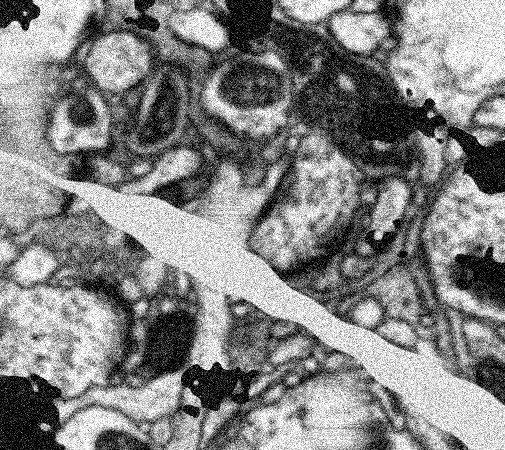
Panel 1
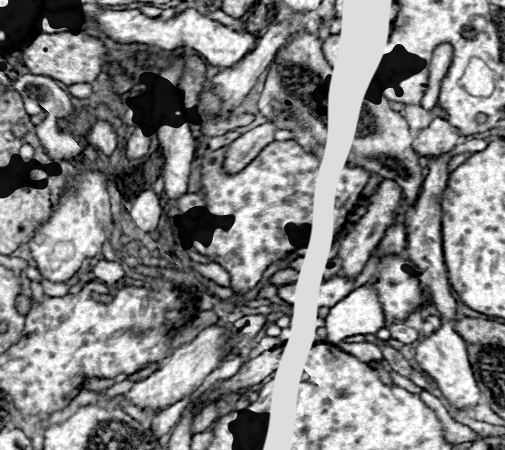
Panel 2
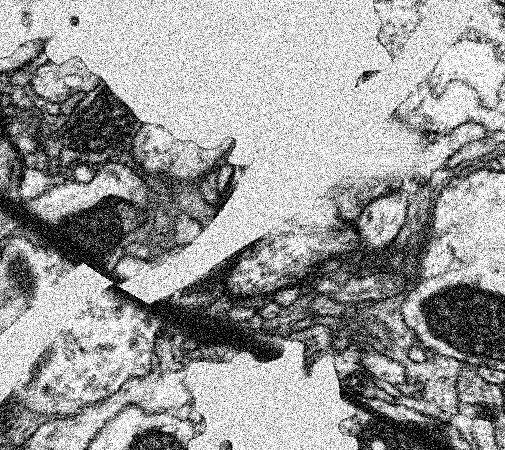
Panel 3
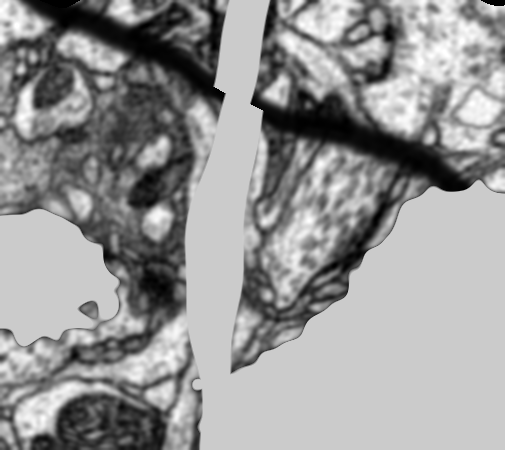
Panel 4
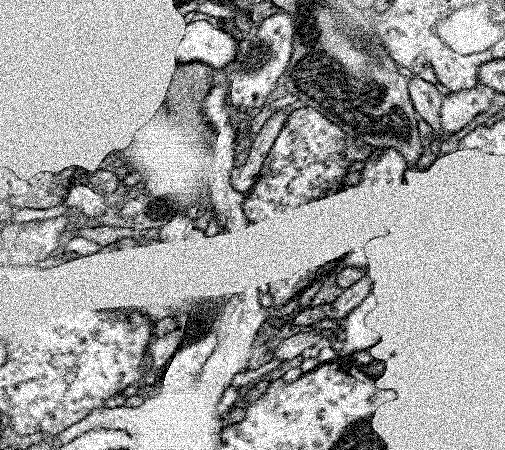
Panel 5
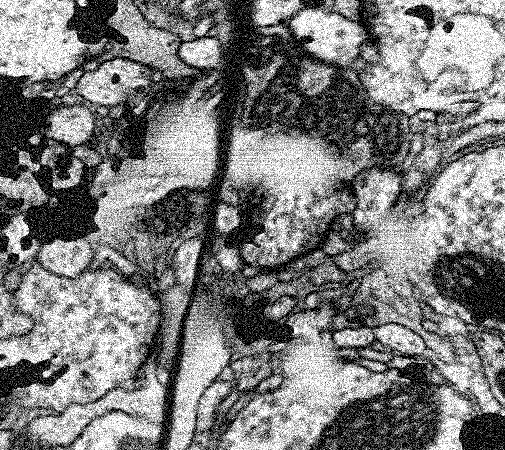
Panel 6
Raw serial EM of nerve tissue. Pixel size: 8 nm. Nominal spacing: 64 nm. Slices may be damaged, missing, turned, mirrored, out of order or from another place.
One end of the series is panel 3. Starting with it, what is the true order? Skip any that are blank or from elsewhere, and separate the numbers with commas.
3, 6, 1, 5, 4, 2

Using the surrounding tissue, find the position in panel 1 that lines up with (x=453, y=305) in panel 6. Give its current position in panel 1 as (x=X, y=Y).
(x=455, y=297)

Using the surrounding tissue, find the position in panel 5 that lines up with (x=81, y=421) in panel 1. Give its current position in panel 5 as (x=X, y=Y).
(x=77, y=448)

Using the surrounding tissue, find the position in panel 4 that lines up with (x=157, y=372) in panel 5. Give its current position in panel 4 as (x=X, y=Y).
(x=141, y=322)

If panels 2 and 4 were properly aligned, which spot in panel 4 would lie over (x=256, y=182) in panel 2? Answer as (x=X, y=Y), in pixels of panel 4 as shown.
(x=324, y=171)

